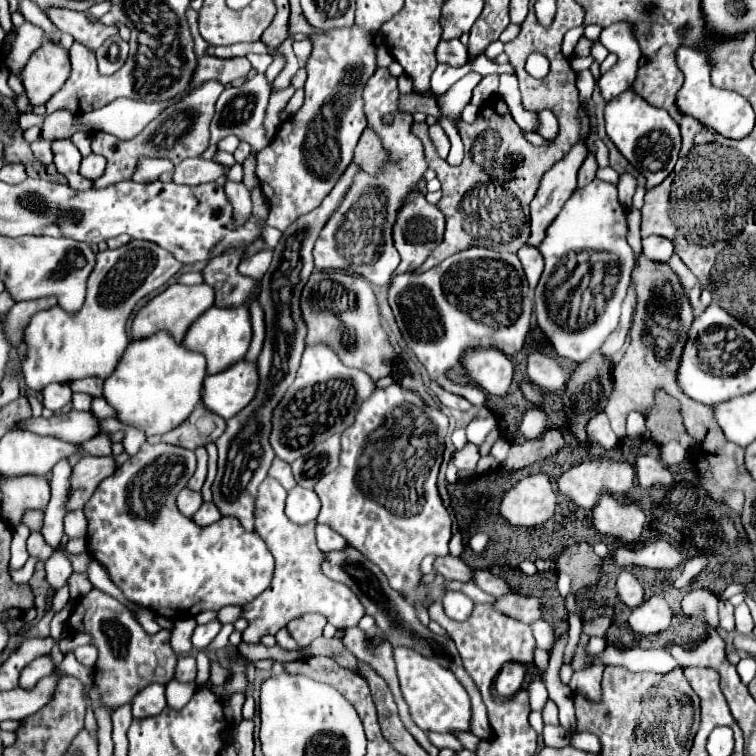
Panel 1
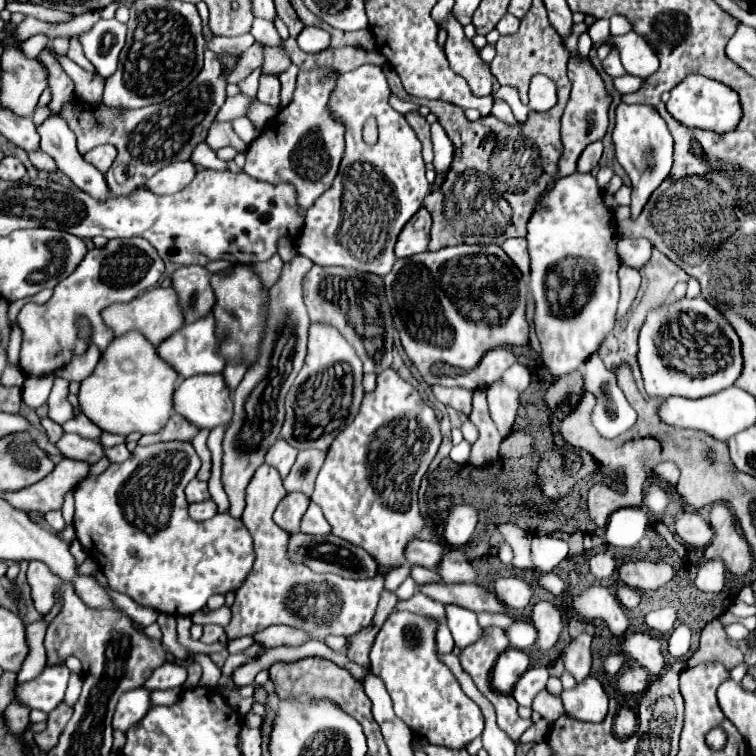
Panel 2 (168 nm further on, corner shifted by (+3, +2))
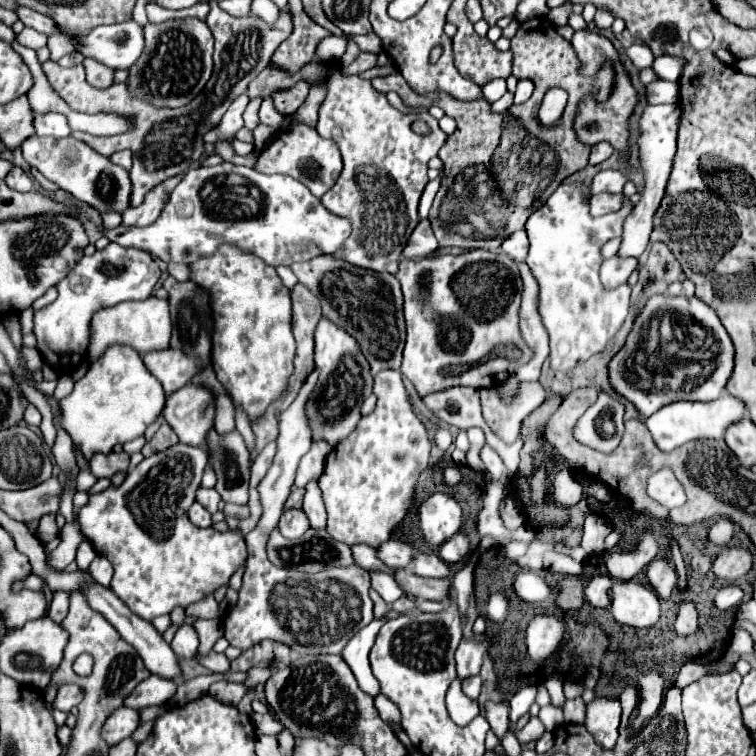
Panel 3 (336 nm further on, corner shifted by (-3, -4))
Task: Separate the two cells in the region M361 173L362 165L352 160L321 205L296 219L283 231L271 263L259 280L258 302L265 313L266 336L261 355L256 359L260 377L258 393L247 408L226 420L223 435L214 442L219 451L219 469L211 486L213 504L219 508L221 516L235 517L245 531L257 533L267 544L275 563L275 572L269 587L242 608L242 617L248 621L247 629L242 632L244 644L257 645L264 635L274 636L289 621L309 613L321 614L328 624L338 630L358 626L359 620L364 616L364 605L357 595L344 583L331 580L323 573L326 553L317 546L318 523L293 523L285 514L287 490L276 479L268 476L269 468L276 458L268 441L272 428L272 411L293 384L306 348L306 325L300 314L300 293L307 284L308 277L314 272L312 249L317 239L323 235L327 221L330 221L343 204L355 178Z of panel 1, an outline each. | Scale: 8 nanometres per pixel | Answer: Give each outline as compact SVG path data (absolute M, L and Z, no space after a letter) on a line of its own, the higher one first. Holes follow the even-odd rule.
M352 160L321 205L296 219L283 231L281 240L274 249L271 263L259 280L258 302L261 303L265 313L266 336L261 355L256 359L260 377L258 393L247 408L240 410L232 419L226 420L223 435L214 442L219 451L219 469L211 486L212 502L216 508L219 508L221 516L237 518L247 532L254 532L255 502L259 485L262 485L264 479L268 477L269 468L276 458L268 441L268 434L272 428L272 411L293 384L300 367L302 353L306 348L304 345L306 325L300 314L300 293L307 284L308 277L314 272L312 249L317 239L323 235L327 221L330 221L335 211L343 204L347 193L354 185L355 178L361 173L363 173L362 165Z
M269 476L259 485L255 502L254 532L267 544L267 549L274 558L275 572L269 587L242 608L242 617L248 621L247 629L242 632L244 644L257 645L264 635L274 636L289 621L309 613L321 614L328 624L338 630L358 626L359 620L364 616L364 605L357 595L344 583L331 580L323 573L326 553L317 546L318 523L314 521L299 525L285 514L287 494L287 490Z

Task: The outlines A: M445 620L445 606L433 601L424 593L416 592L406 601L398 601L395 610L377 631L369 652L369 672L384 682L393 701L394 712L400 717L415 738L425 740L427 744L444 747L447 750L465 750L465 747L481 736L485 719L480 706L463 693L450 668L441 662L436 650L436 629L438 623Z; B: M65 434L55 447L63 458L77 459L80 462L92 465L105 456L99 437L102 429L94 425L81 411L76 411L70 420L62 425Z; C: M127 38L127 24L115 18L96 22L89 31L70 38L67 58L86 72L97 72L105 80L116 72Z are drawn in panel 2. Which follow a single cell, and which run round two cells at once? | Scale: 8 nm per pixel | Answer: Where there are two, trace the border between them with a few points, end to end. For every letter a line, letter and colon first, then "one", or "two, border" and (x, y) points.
A: two, border (395, 610), (407, 610), (441, 620)
B: two, border (65, 433), (77, 433), (81, 436), (97, 440)
C: two, border (76, 37), (82, 48), (83, 55), (95, 71)

